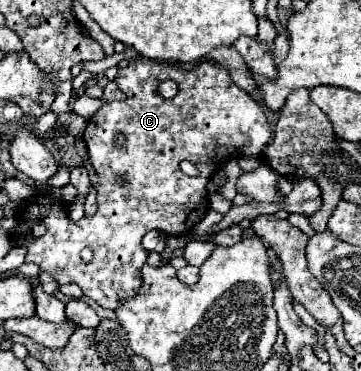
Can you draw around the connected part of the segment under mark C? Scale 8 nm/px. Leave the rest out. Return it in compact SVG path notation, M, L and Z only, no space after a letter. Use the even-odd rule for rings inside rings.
M138 56L128 62L126 68L118 70L118 76L114 80L118 88L124 92L124 100L108 102L102 106L90 120L84 130L84 142L88 148L88 154L92 158L92 166L100 176L98 186L98 210L92 218L82 218L78 222L70 222L68 210L64 210L64 204L48 194L32 194L30 198L22 200L20 204L20 226L16 232L16 244L22 244L28 248L26 262L34 262L40 266L42 272L48 272L60 286L64 284L78 284L84 292L84 296L96 300L100 306L114 310L118 300L128 298L136 294L140 286L140 268L146 262L146 250L140 244L142 236L148 230L158 230L164 234L188 234L194 222L198 218L204 218L208 212L208 200L206 200L206 184L210 176L220 172L230 158L246 156L262 156L262 150L266 148L272 126L268 122L266 110L244 90L240 90L232 78L226 66L212 62L212 60L200 60L194 70L184 70L178 64L172 62L158 62L144 56ZM164 80L178 82L178 94L172 100L166 100L158 92L158 84ZM122 132L126 136L126 146L116 148L114 136ZM190 160L200 176L186 176L180 170L180 162ZM116 176L124 176L126 184L118 190ZM42 218L46 222L46 234L42 238L30 236L30 226L34 220ZM84 248L92 248L94 256L86 264L80 258L80 252Z

